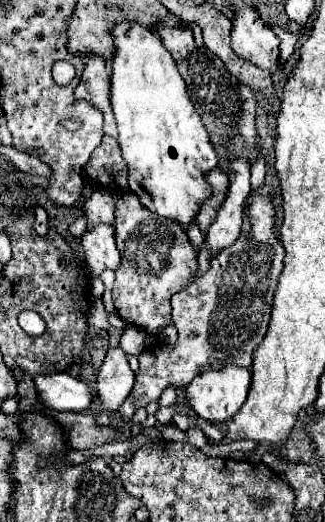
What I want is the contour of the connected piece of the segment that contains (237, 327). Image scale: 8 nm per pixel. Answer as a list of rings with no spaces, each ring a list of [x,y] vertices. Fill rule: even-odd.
[[[261,186],[249,198],[247,212],[253,228],[251,236],[239,236],[233,246],[221,250],[221,254],[213,258],[211,268],[203,276],[185,286],[185,290],[173,294],[171,312],[179,338],[175,344],[153,344],[141,352],[135,388],[115,412],[121,422],[129,422],[137,408],[157,402],[165,388],[185,388],[205,370],[219,370],[225,364],[251,366],[253,350],[259,346],[269,326],[273,292],[283,272],[285,248],[273,232],[275,210],[267,186]]]

